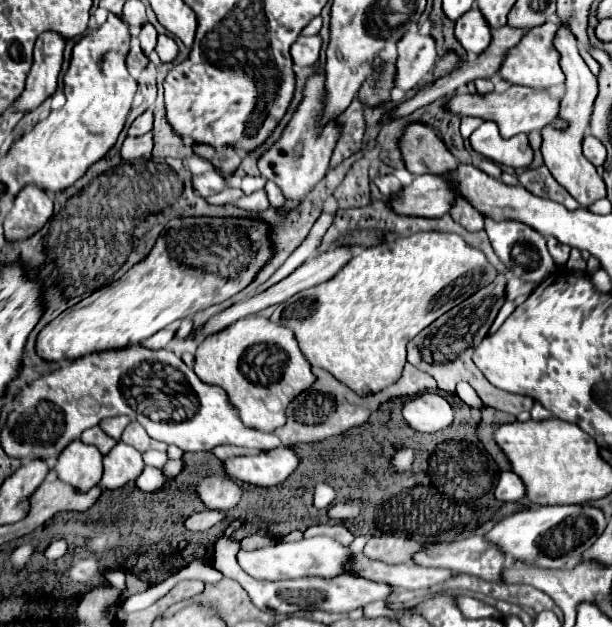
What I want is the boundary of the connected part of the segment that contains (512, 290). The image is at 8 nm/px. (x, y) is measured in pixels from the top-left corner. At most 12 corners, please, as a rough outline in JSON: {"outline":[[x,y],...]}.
{"outline":[[519,278],[507,282],[507,300],[521,294],[529,296],[535,290],[533,282]]}

